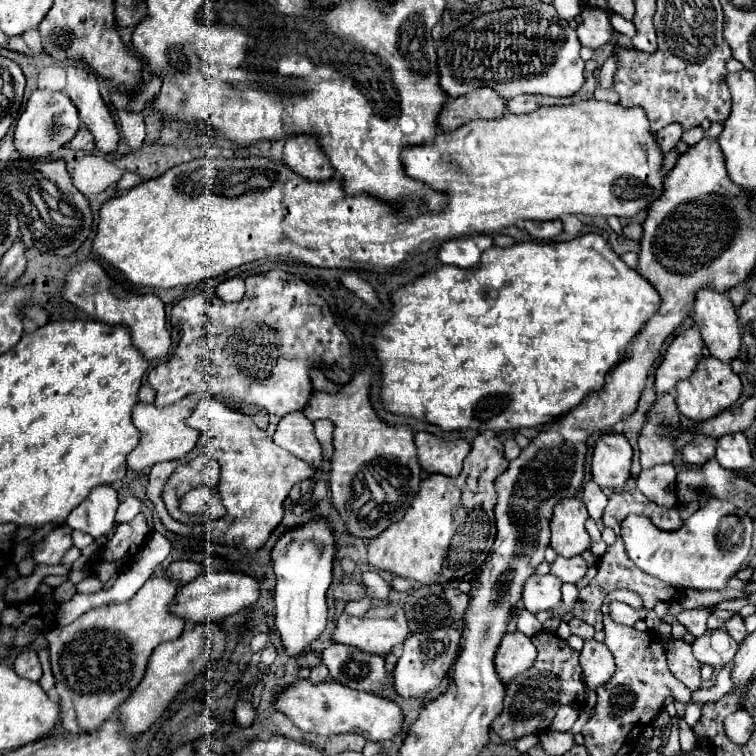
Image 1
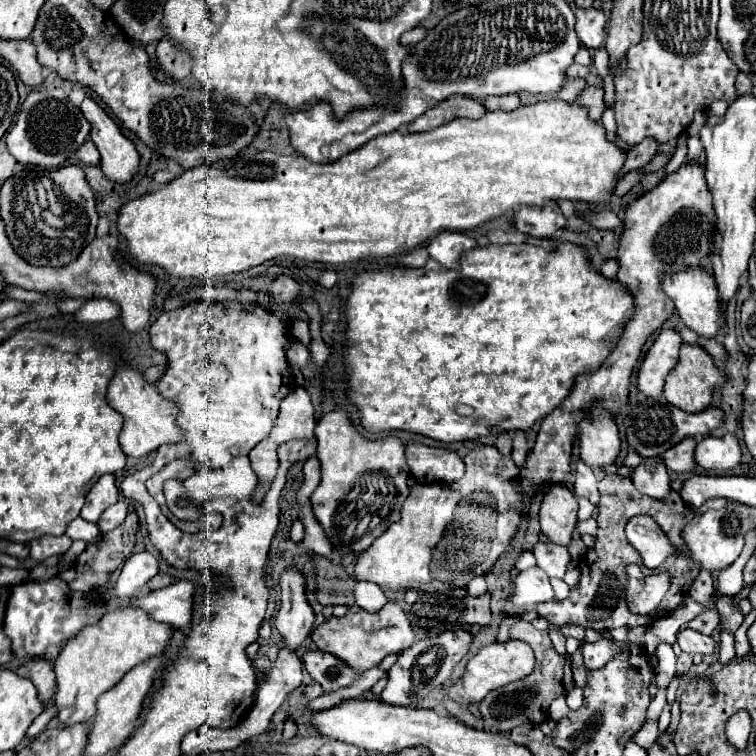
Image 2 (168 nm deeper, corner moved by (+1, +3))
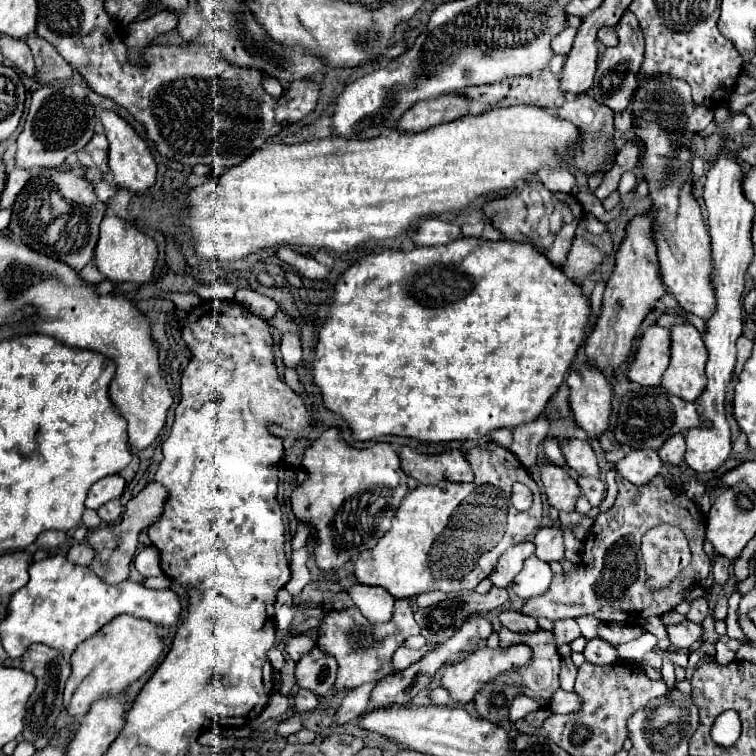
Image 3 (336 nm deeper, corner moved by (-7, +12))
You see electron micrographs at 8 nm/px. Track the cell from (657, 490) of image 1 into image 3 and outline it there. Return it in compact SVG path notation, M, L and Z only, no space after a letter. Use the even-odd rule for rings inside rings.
M632 450L618 464L616 470L632 484L648 484L662 468L662 460L656 450Z

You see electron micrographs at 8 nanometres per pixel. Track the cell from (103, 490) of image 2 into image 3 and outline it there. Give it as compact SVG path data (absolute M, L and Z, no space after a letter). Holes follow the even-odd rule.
M114 474L114 476L108 476L108 478L102 478L98 482L94 482L88 490L88 498L86 498L86 508L92 508L92 510L98 510L102 504L114 500L114 498L120 498L122 492L124 492L124 478Z

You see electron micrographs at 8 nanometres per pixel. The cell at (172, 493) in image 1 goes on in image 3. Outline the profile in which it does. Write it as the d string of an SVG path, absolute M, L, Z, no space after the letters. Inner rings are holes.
M152 482L138 496L134 496L126 504L126 510L124 510L124 516L120 518L120 522L116 522L114 526L96 528L88 536L86 542L96 550L96 558L90 564L90 570L96 576L100 576L106 584L120 584L120 582L124 582L128 578L130 562L132 562L132 556L134 556L134 550L136 550L136 544L138 544L138 536L140 536L140 532L144 528L152 526L160 518L160 512L162 512L162 506L164 506L166 498L168 498L168 490L162 484Z

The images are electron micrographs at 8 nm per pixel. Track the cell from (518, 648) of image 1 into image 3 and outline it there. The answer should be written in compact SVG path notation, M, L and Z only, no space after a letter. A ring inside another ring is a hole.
M516 644L516 646L510 646L508 650L502 650L502 648L478 648L476 652L472 652L470 656L466 658L460 658L452 664L446 664L444 668L444 674L442 674L442 682L440 686L444 690L450 692L450 698L456 702L456 704L466 704L474 698L474 694L492 678L496 678L498 674L502 672L508 672L508 670L516 670L520 666L524 666L528 660L530 660L532 652L528 646L524 644Z

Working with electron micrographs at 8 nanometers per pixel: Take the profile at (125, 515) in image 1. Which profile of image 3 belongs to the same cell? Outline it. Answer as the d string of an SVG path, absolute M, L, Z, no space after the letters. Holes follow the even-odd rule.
M112 500L112 502L108 502L108 504L104 504L104 506L98 508L98 516L102 518L104 524L114 524L114 522L118 522L122 512L124 512L124 508L122 508L120 500Z

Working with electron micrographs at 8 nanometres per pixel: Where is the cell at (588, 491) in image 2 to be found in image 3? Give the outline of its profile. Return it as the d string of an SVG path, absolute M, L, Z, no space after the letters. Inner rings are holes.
M576 438L560 440L560 450L562 450L566 464L572 470L576 470L580 476L598 476L600 474L596 454L588 442L576 440Z

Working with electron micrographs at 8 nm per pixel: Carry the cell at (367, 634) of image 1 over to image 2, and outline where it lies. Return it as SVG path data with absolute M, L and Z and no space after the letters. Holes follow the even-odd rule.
M388 602L379 612L371 614L364 610L349 611L344 617L332 617L324 625L318 625L312 633L312 641L320 651L328 651L344 659L352 669L362 671L376 667L386 655L400 653L414 643L414 633L408 625L408 617L394 602ZM390 625L390 627L386 627Z

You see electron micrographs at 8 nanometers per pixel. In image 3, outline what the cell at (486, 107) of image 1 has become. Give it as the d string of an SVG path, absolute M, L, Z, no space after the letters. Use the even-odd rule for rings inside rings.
M444 94L422 100L416 106L408 108L408 112L404 112L404 116L396 124L396 130L422 132L428 130L430 126L458 120L460 116L468 114L468 104L470 100L458 94Z

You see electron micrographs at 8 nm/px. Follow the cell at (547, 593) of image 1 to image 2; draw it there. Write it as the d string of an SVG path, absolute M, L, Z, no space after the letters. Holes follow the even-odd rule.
M534 567L528 571L520 571L514 579L514 593L512 603L518 607L532 607L544 601L554 599L554 589L548 581L548 575Z

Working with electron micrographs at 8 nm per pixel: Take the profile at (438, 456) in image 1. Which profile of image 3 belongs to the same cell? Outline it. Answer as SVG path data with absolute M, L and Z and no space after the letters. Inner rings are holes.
M408 446L398 448L402 470L420 484L438 482L472 482L474 474L460 450L452 450L438 456L424 456Z

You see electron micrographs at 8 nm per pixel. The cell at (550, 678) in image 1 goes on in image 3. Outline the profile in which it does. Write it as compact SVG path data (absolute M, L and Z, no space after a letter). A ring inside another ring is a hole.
M500 628L498 636L500 636L500 648L508 648L508 644L528 644L528 648L532 648L532 660L528 660L528 664L524 664L524 668L520 668L516 672L500 674L498 678L488 682L476 694L476 712L480 714L480 718L494 722L494 724L508 720L510 704L518 694L524 694L524 696L540 702L540 704L548 704L550 696L560 688L560 682L558 682L560 654L556 650L554 636L550 632L540 630L540 632L534 632L534 634L516 634L516 632L510 632L508 628Z

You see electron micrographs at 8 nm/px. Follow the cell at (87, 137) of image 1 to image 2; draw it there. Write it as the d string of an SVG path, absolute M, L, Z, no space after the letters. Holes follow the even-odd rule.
M90 139L84 141L84 145L76 151L76 157L86 165L98 165L100 163L100 153L98 153L96 145Z

